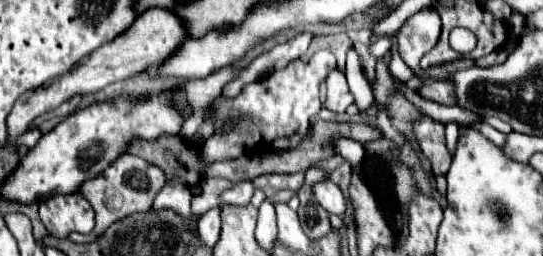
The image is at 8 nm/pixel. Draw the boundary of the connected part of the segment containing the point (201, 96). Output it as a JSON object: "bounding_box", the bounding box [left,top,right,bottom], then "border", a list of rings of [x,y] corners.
{"bounding_box":[181,66,243,137],"border":[[[227,66],[225,70],[217,70],[205,79],[189,81],[186,86],[187,98],[193,108],[193,116],[187,119],[181,129],[184,137],[193,136],[200,125],[203,124],[203,114],[205,109],[211,104],[221,92],[227,82],[237,80],[243,68],[233,68]]]}

